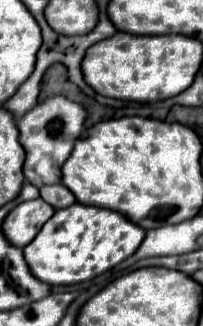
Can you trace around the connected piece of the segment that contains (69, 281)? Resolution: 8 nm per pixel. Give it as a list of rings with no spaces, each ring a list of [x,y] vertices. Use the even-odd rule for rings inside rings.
[[[75,203],[57,211],[39,231],[39,237],[23,249],[31,273],[47,285],[75,285],[89,281],[107,269],[113,269],[123,259],[131,257],[141,245],[145,231],[131,223],[121,213],[111,209]]]

